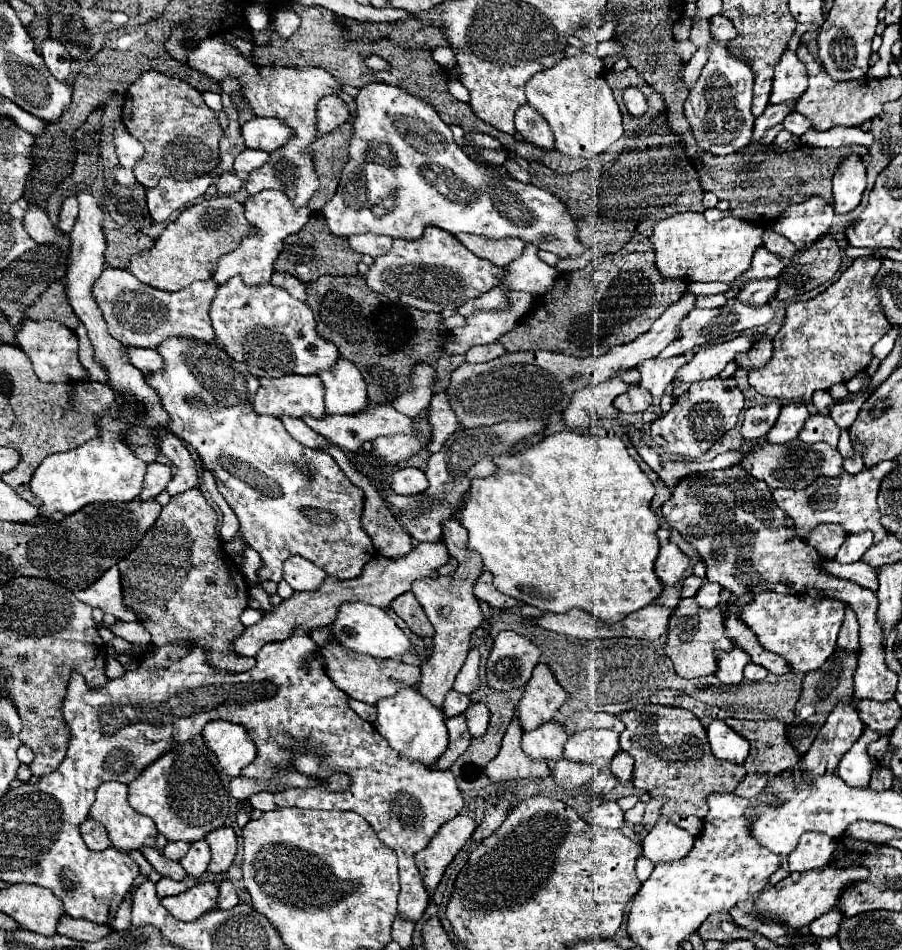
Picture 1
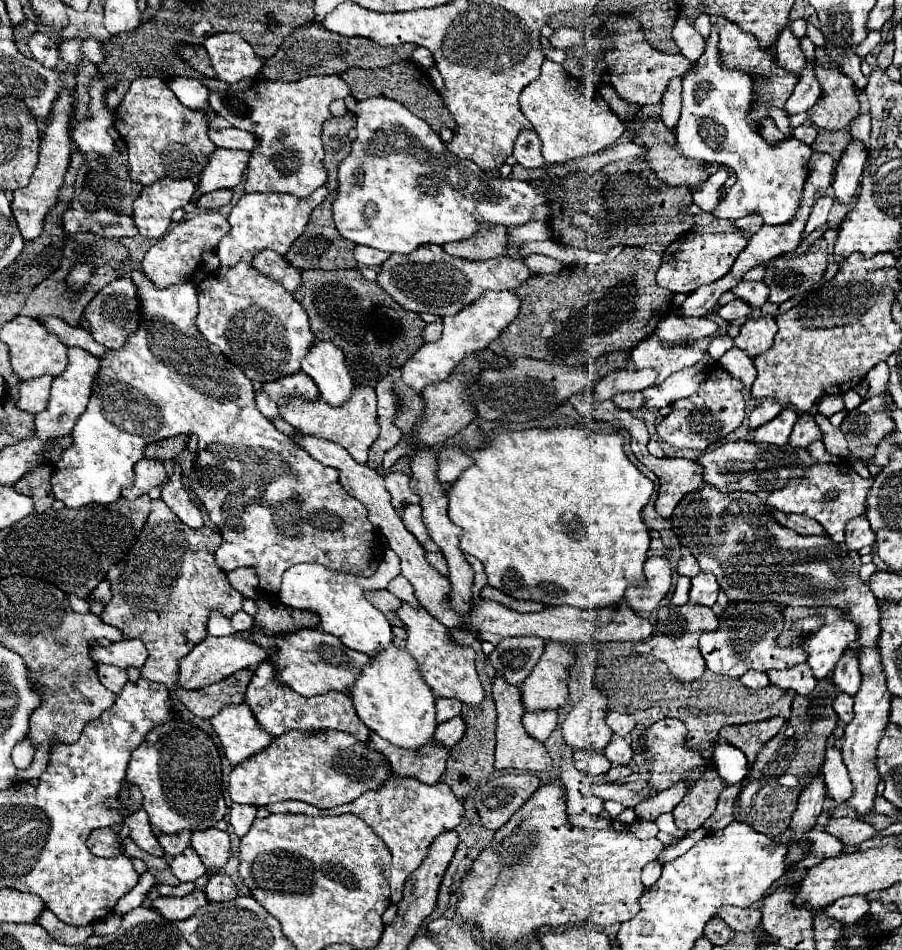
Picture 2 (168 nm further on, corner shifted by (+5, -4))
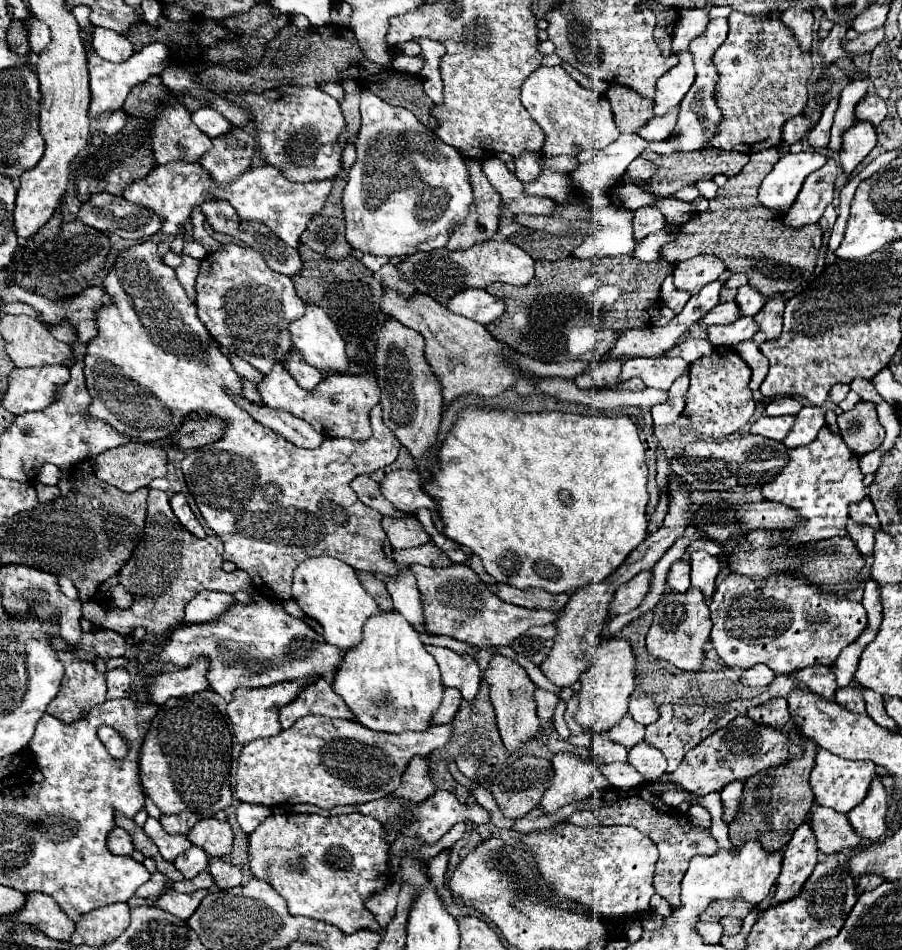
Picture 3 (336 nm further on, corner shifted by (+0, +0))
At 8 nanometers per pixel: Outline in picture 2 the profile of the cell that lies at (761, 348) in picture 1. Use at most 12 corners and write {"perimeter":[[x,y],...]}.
{"perimeter":[[772,315],[748,319],[734,345],[754,359],[772,347]]}

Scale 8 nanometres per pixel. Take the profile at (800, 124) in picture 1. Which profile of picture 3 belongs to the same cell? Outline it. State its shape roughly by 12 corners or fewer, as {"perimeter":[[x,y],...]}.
{"perimeter":[[837,99],[825,105],[819,123],[809,131],[811,147],[827,147]]}

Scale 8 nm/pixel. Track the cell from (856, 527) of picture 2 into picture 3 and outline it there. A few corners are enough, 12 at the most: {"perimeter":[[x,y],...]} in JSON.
{"perimeter":[[869,497],[849,507],[849,517],[859,525],[879,529]]}

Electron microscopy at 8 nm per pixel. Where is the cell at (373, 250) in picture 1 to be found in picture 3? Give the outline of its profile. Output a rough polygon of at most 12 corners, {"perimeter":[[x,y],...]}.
{"perimeter":[[363,255],[361,263],[373,273],[389,263],[389,257]]}

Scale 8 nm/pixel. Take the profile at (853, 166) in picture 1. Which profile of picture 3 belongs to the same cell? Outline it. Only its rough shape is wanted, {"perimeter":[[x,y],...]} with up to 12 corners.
{"perimeter":[[867,121],[843,133],[841,167],[847,177],[877,143]]}

